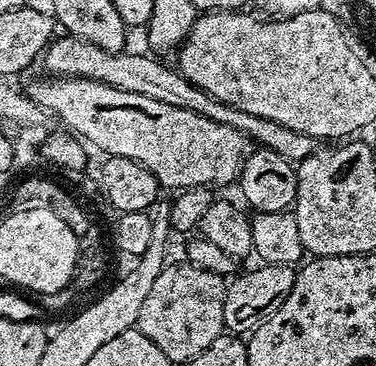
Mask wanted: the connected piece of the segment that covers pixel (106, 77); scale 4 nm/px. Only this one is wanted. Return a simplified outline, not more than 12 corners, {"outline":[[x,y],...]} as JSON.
{"outline":[[61,35],[44,72],[82,77],[235,127],[294,163],[318,138],[207,95],[148,52]]}

